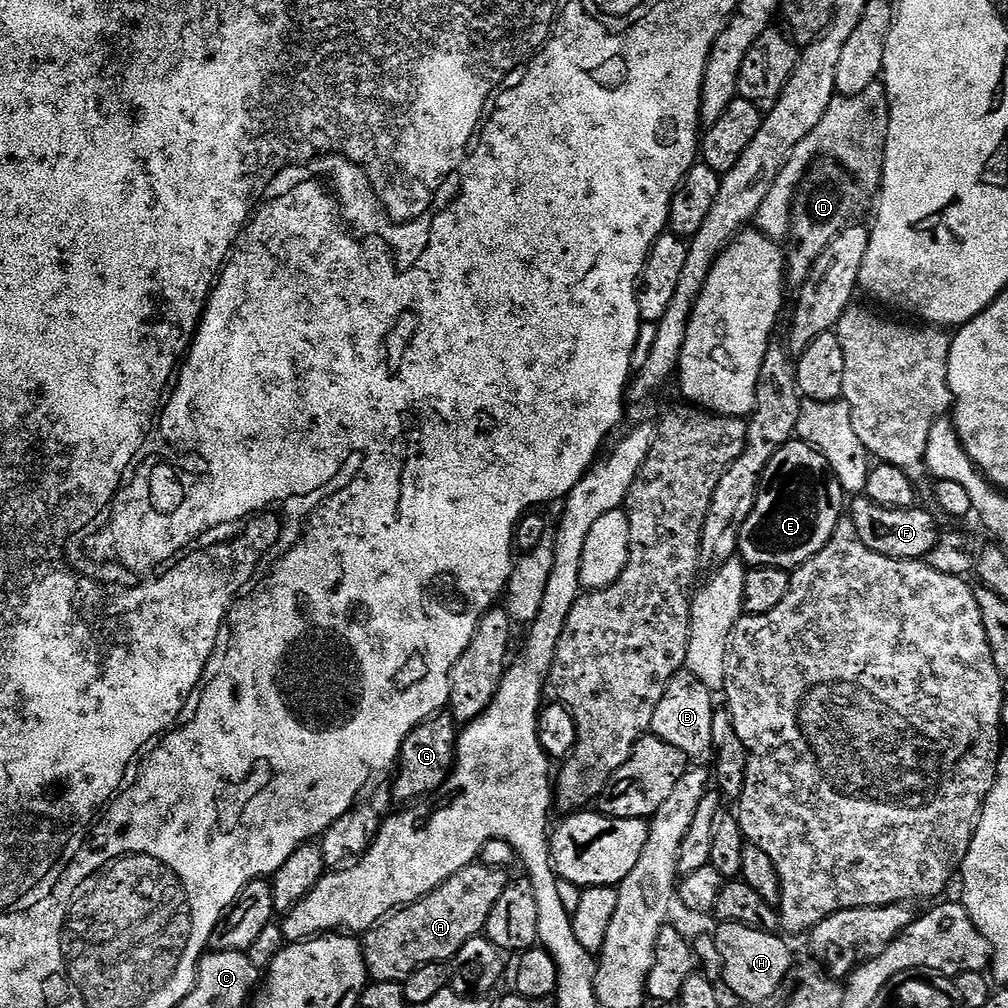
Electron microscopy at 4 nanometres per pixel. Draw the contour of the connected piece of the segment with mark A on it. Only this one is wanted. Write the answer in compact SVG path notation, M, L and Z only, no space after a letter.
M477 862L446 878L442 886L418 902L385 916L362 936L369 977L375 982L403 982L418 966L451 961L466 942L487 929L490 910L494 910L494 902L502 898L502 890L506 890L509 879L505 869L488 868Z

